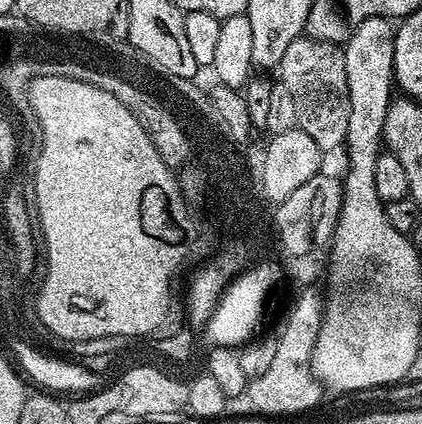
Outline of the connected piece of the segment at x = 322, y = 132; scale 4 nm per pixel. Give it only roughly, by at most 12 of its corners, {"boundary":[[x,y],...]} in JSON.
{"boundary":[[303,35],[278,66],[297,128],[324,153],[346,140],[345,53]]}

